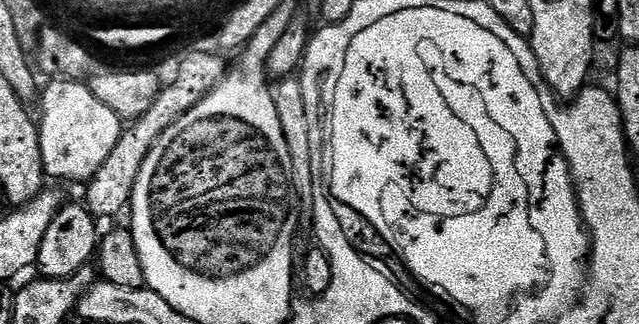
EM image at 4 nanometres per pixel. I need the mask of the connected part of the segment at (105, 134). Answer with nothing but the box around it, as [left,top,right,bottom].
[38,80,124,183]

